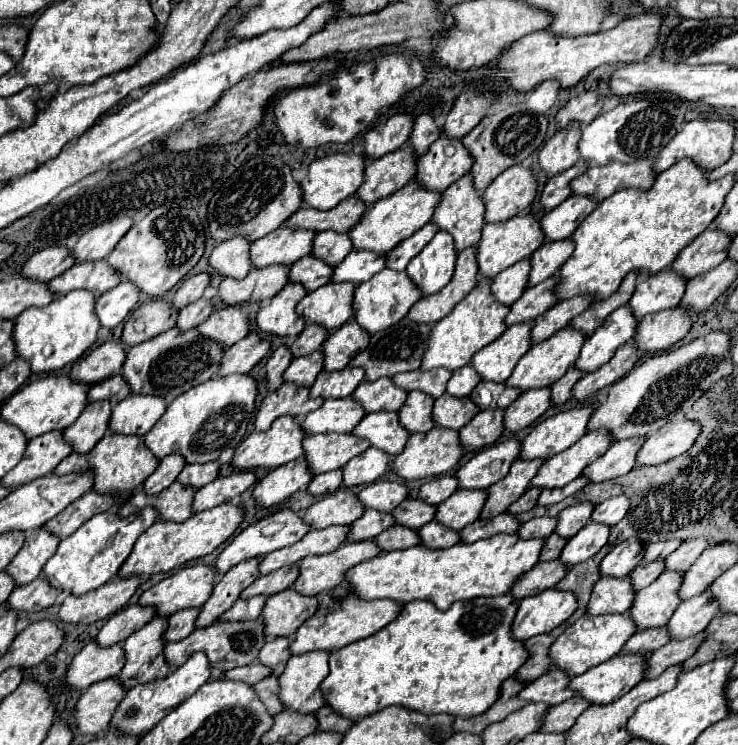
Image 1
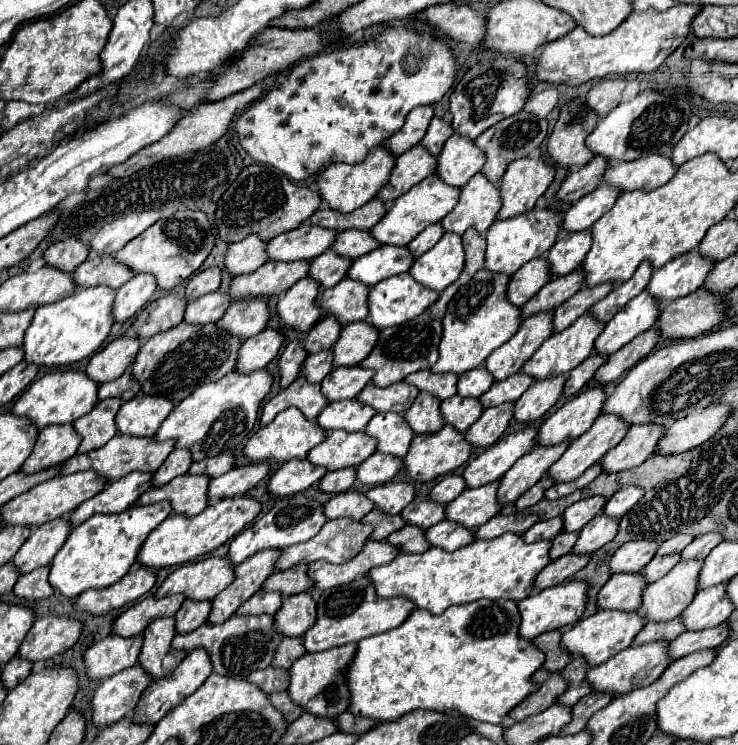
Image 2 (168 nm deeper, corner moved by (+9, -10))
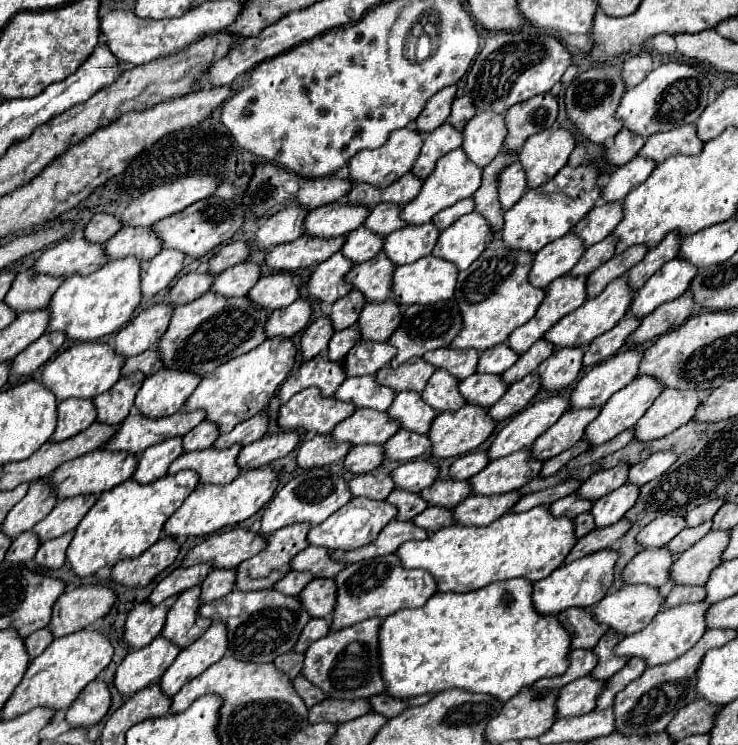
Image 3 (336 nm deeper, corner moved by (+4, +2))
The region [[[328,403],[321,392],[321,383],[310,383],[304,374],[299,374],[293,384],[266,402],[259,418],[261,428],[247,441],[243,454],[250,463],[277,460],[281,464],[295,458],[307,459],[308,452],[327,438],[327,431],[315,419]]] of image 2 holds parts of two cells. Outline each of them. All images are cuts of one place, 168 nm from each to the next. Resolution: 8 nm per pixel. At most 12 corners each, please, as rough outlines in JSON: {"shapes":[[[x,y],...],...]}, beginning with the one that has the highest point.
{"shapes":[[[299,374],[293,384],[266,402],[259,423],[298,408],[315,421],[328,403],[321,383]],[[298,408],[280,412],[247,441],[250,463],[295,458],[327,431]]]}

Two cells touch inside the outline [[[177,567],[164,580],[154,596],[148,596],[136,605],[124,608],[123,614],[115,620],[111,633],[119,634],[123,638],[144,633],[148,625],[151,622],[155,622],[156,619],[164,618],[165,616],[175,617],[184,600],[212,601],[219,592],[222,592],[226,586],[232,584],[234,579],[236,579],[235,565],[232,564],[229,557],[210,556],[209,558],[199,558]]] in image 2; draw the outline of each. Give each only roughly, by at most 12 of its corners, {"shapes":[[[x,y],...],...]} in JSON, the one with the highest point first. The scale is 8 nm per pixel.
{"shapes":[[[229,557],[177,567],[155,597],[212,601],[236,579]],[[186,595],[148,596],[124,608],[111,633],[137,636],[175,617]]]}

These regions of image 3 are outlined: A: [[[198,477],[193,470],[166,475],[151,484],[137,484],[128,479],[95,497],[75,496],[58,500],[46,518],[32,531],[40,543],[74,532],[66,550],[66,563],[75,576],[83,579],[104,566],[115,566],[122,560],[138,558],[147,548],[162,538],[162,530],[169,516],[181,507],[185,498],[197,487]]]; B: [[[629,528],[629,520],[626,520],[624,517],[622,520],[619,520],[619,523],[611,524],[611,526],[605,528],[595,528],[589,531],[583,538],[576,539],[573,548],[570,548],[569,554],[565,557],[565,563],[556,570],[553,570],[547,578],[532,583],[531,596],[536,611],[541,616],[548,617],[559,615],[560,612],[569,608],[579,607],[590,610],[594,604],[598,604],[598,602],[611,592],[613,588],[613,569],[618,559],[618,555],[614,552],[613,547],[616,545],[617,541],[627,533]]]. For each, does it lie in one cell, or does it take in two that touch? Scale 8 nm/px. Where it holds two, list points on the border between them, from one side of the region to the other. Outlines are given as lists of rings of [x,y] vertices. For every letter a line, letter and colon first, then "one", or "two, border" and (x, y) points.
A: two, border (97, 497), (78, 522), (74, 531)
B: two, border (612, 548), (603, 548), (565, 563)

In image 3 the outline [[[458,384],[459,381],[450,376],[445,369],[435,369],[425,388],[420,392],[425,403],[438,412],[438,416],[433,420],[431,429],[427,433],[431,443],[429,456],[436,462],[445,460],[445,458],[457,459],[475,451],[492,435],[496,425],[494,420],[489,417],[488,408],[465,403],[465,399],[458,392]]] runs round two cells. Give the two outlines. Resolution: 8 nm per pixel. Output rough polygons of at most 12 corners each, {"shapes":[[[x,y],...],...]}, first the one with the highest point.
{"shapes":[[[435,369],[420,396],[438,413],[465,404],[459,381]],[[488,408],[438,413],[427,433],[437,462],[475,451],[492,435]]]}

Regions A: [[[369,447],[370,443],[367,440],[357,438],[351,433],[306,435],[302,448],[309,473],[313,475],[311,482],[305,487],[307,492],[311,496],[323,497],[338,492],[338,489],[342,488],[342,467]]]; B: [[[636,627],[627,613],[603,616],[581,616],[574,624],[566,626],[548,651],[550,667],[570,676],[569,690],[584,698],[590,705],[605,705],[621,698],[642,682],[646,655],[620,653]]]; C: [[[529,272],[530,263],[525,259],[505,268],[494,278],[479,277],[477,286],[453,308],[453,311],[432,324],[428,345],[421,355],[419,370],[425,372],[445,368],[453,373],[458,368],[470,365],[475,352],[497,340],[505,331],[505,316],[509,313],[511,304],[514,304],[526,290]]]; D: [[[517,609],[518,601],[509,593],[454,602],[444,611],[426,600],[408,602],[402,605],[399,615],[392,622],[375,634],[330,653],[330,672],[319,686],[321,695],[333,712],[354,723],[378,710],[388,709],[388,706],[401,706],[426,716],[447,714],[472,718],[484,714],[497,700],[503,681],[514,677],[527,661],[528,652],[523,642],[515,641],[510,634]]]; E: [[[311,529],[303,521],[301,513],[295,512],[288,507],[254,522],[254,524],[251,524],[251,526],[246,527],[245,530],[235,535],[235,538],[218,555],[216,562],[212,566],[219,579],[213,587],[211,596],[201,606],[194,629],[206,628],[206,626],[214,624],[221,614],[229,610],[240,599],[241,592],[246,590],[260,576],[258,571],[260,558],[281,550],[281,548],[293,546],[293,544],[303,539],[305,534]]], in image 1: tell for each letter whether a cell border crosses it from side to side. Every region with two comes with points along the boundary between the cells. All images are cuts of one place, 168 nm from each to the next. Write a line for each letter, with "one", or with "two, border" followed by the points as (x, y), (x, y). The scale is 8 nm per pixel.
A: two, border (341, 469), (332, 469), (316, 473), (313, 476)
B: two, border (620, 653), (578, 675), (570, 677)
C: two, border (490, 279), (489, 290), (494, 299), (498, 303), (509, 307)
D: one
E: two, border (259, 559), (257, 557), (244, 559), (233, 565), (219, 578)

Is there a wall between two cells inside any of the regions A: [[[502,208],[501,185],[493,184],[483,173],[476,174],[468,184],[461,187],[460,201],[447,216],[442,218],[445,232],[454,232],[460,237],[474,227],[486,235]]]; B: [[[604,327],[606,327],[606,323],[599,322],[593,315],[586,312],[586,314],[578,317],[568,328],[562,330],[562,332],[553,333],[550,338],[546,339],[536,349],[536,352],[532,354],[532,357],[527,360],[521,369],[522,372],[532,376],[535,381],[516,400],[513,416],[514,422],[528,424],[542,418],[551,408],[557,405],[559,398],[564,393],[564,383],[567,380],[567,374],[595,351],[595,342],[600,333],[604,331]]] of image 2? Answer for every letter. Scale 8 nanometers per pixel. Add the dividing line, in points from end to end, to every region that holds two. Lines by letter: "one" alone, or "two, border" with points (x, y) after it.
A: one
B: two, border (565, 376), (562, 373), (557, 373), (535, 381)

